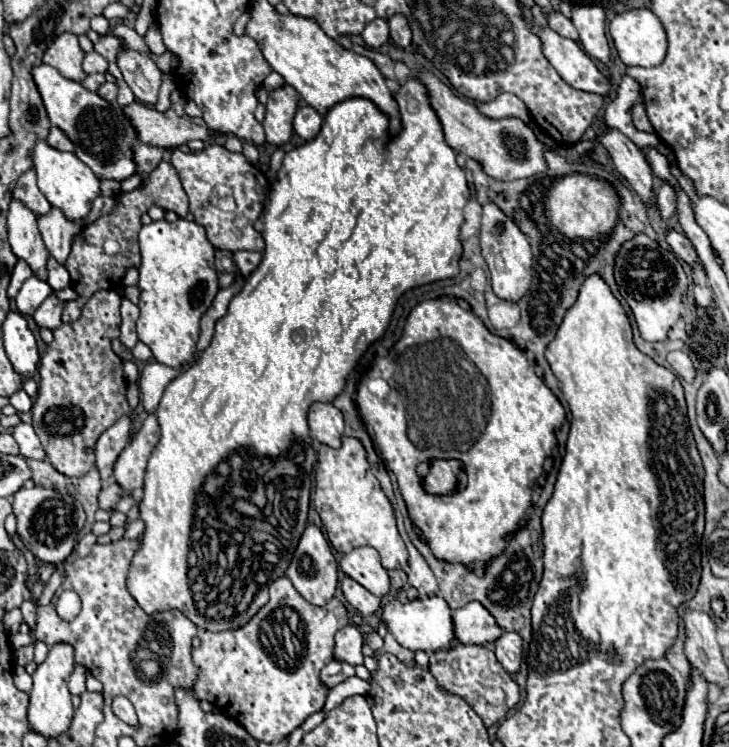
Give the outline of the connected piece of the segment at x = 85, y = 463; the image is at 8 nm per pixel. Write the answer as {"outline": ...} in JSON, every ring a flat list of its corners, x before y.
{"outline":[[114,290,96,292,76,322,62,324,54,330,54,342,48,344,40,362,40,386,32,406,32,426,46,450,50,464,64,476,84,476,94,466,94,444,98,436,118,422,118,416,132,412,126,400,126,380,122,374,122,360,114,354,110,342,118,338,122,296]]}

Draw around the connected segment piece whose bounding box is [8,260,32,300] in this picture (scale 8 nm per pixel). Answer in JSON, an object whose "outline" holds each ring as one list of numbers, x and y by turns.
{"outline":[[22,260,16,262,14,266,14,272,12,272,12,280,10,280,10,286,8,286,8,298,14,300,14,296,18,294,18,288,24,284,24,280,28,280,32,276,28,264,22,264]]}

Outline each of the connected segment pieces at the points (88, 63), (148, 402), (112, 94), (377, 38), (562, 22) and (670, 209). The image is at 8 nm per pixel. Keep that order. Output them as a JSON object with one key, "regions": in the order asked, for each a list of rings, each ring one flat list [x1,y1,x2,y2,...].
{"regions":[[[90,52,84,58,84,72,92,74,92,72,106,72,108,70,108,60,98,54,98,52]],[[148,362,140,374,140,392,142,392,142,404,146,412,156,412,162,392,166,384,170,384,172,378,176,378,180,370,172,370,160,362]],[[106,82,106,84,102,84,100,88,98,88,98,96,102,96,104,100,110,100,112,104,116,102,116,96,118,96,118,86,116,86,116,82]],[[376,18,376,20,372,20,370,24,366,24,366,28,362,30,362,38,364,38,364,42,366,42,368,46,372,46,372,48,382,48,382,46,390,40,386,20]],[[552,12,552,14,548,16,548,24,550,24,550,28,552,28,554,32,558,32,560,36,570,38,570,40,574,40,574,42,580,44,580,38,578,38,578,32,576,32,574,24,572,24,564,14,560,14,560,12]],[[664,182,662,188,658,190,658,210,660,210,660,216,664,220,668,220,674,212,676,212,676,186]]]}

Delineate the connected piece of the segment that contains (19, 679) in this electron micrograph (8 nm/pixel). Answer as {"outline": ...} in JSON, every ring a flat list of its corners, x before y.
{"outline":[[22,666,14,668,14,682,18,684,20,690,30,690,32,688,32,676]]}

